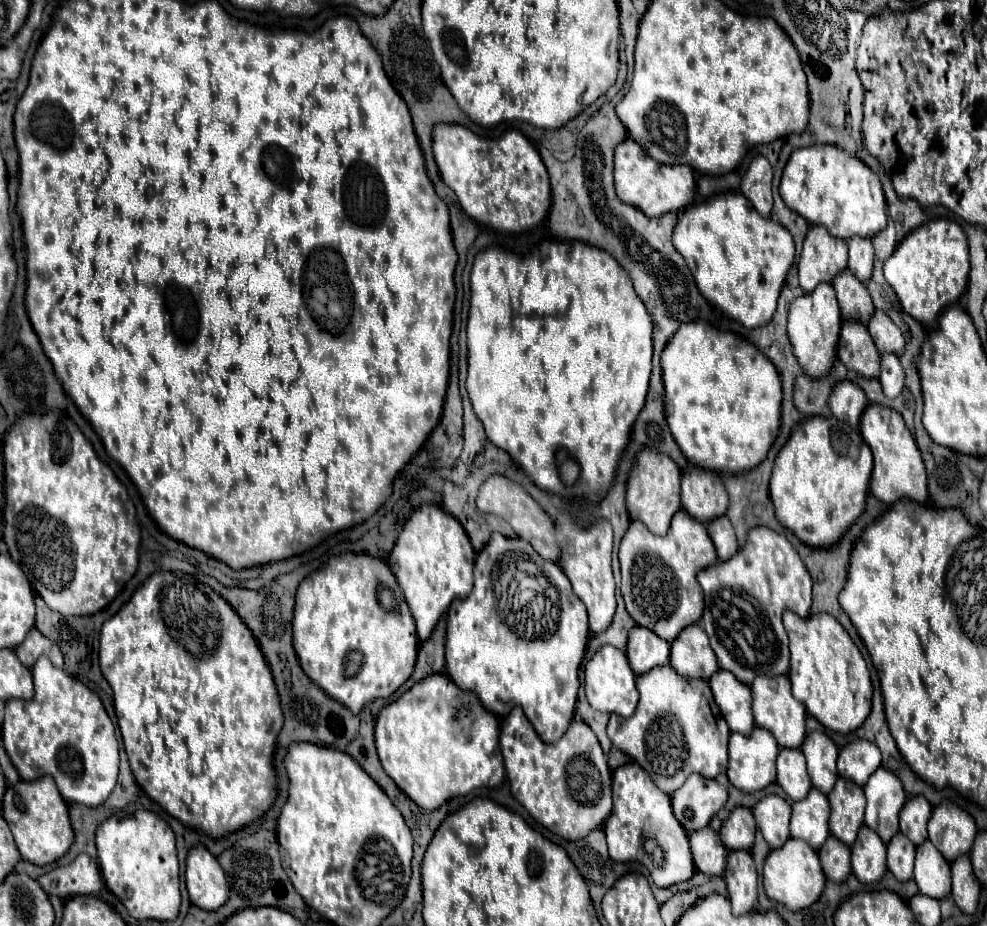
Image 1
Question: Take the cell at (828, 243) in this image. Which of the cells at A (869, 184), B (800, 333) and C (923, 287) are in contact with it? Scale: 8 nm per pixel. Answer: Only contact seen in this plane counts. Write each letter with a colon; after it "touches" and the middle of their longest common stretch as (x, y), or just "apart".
A: touches (828, 232)
B: touches (817, 285)
C: apart

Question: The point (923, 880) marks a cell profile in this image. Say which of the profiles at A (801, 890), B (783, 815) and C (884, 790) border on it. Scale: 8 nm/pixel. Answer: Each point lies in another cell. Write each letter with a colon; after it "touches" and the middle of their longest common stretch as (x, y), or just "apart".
A: apart
B: apart
C: apart

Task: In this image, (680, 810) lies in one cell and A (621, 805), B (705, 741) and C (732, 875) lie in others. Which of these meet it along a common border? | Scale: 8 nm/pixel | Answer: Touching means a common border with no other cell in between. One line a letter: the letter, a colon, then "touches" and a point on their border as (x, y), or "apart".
A: touches (676, 817)
B: touches (691, 775)
C: apart

